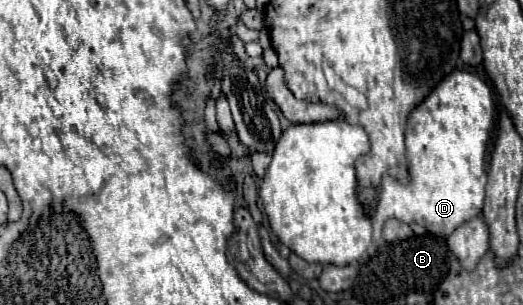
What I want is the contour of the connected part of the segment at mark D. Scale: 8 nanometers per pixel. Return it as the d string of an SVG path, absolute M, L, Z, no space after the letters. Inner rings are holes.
M452 70L444 76L432 92L410 112L406 126L406 160L408 160L408 184L392 176L382 178L382 194L376 210L376 226L382 226L388 218L398 218L406 224L418 222L428 232L438 236L450 236L462 222L478 216L484 206L486 188L486 146L490 140L494 120L494 104L490 88L478 76L466 70Z

